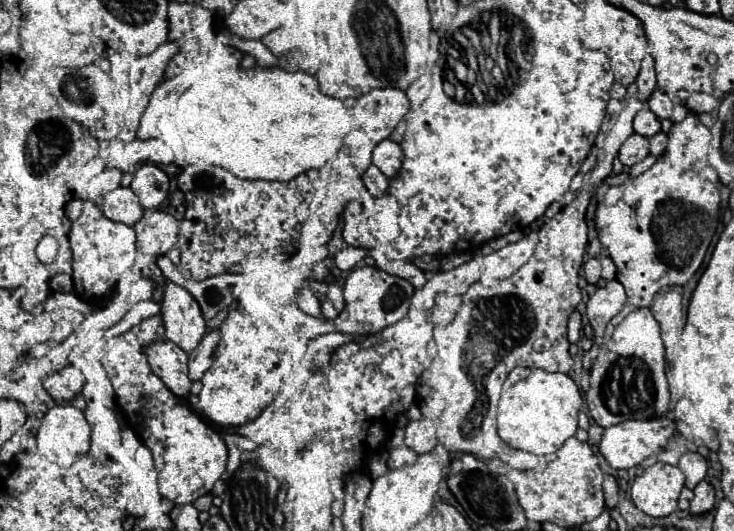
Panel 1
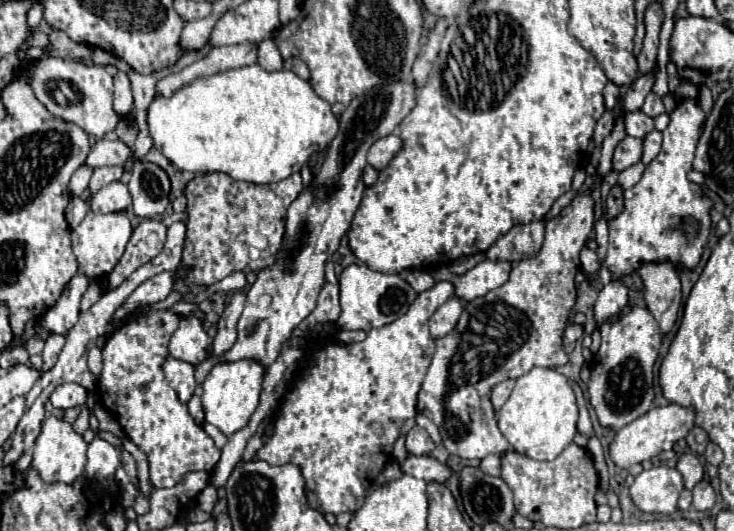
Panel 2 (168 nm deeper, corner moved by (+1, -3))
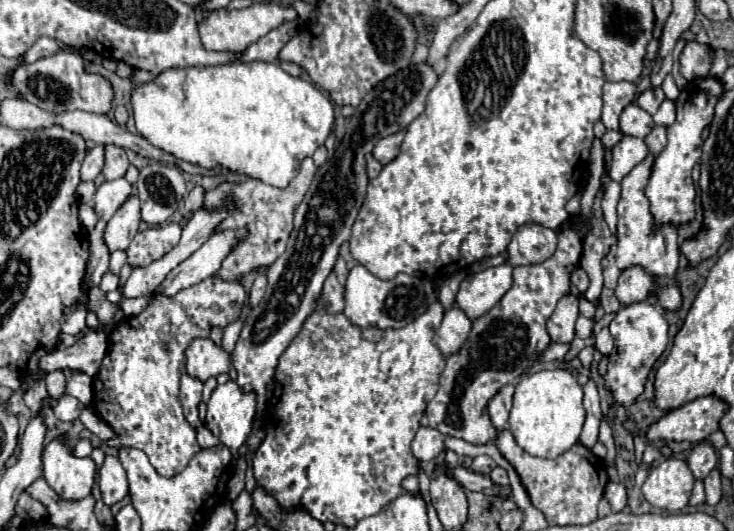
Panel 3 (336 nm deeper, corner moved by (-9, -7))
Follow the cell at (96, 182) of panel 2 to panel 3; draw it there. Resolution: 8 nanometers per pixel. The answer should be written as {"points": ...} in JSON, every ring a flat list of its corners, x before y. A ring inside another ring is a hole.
{"points":[[104,145,106,149,106,159,104,159,104,177,106,179,118,179,124,177,128,169,128,157,126,151,118,145]]}

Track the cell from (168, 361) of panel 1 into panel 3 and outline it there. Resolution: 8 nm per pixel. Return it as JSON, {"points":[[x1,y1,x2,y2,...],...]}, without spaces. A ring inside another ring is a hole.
{"points":[[182,375,180,383,180,403,184,407,184,417,192,427,200,427,202,421,198,417,198,403,202,399,202,383,190,375]]}

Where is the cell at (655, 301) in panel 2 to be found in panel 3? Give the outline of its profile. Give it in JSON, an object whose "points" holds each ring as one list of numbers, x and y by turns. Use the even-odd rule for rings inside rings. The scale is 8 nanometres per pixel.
{"points":[[648,153,648,157,636,165,624,179,622,179,622,197,618,201,618,249,616,249,616,265,618,269,624,269,624,265,640,265,648,273,658,277,658,297,660,297,660,307,664,309,680,309,682,297,678,289,678,235,674,225,662,225,654,231,654,217,650,213,650,201,644,195,644,189,650,179,654,155]]}

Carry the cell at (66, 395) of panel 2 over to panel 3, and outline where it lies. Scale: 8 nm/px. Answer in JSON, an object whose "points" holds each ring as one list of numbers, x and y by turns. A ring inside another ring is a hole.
{"points":[[64,395,52,409,60,421,76,421,80,417,80,411,84,409,84,405,76,397]]}

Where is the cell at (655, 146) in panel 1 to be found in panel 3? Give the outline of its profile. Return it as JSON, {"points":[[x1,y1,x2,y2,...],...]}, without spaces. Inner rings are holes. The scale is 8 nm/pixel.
{"points":[[656,125,648,135,646,135,646,145,648,145,648,149,650,149,650,153,654,153,654,155,658,155,664,147,666,147,666,127,662,127,662,125]]}

